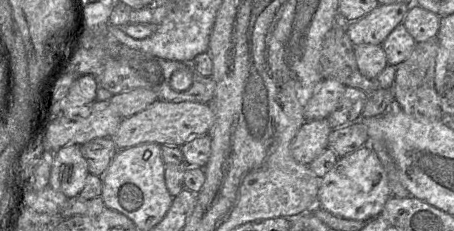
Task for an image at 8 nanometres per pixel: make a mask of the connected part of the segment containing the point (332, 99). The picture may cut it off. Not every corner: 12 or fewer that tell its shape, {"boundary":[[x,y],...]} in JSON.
{"boundary":[[323,79],[305,107],[305,120],[326,119],[346,87]]}

